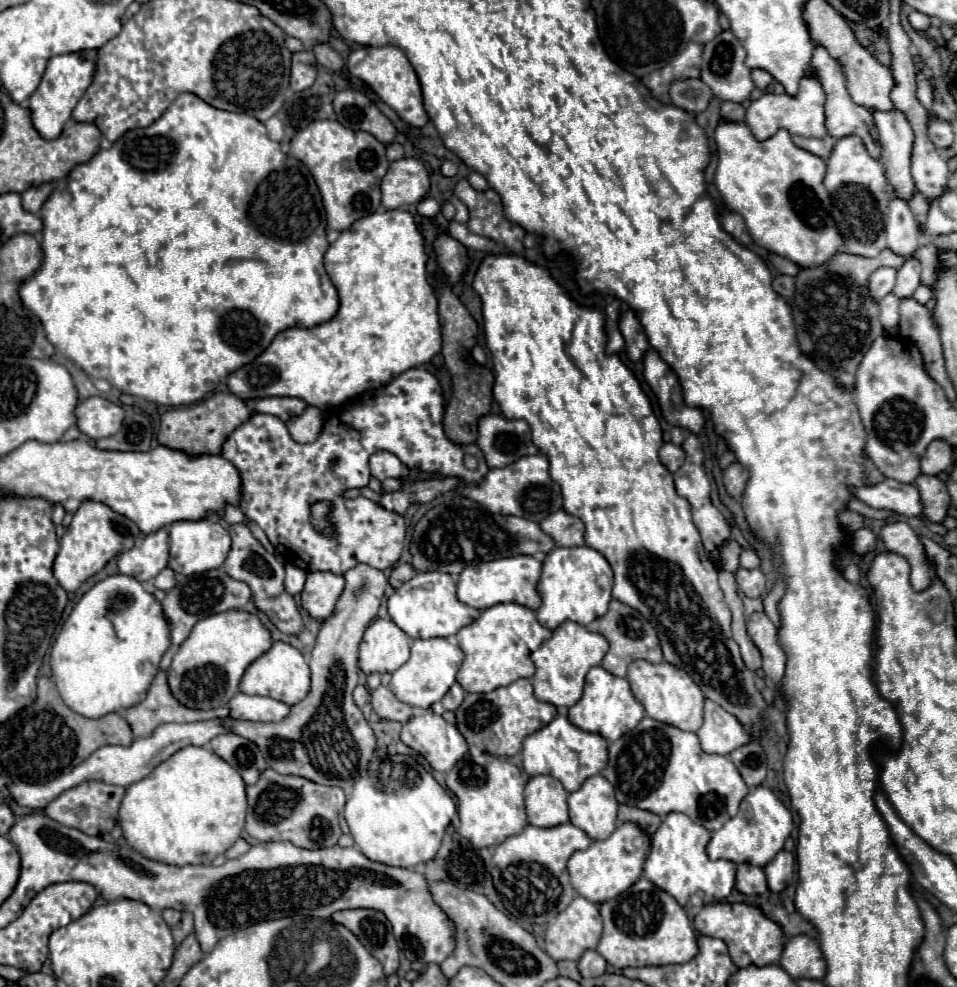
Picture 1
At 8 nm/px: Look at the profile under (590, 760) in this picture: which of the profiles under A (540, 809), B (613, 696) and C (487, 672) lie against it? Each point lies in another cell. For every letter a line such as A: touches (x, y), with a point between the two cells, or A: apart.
A: touches (554, 778)
B: touches (585, 730)
C: apart

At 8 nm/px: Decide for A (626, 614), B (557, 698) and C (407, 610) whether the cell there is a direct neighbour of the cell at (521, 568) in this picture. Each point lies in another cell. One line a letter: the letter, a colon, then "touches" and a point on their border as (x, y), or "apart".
A: apart
B: apart
C: touches (460, 600)

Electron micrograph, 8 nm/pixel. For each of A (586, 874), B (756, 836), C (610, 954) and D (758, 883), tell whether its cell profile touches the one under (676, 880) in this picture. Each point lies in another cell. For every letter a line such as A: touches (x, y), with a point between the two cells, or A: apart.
A: touches (647, 855)
B: touches (716, 859)
C: touches (665, 891)
D: touches (736, 876)

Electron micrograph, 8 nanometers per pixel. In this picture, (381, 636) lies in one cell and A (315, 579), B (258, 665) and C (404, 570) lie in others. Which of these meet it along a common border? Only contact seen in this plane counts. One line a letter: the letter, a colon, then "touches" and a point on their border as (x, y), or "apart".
A: apart
B: apart
C: apart

